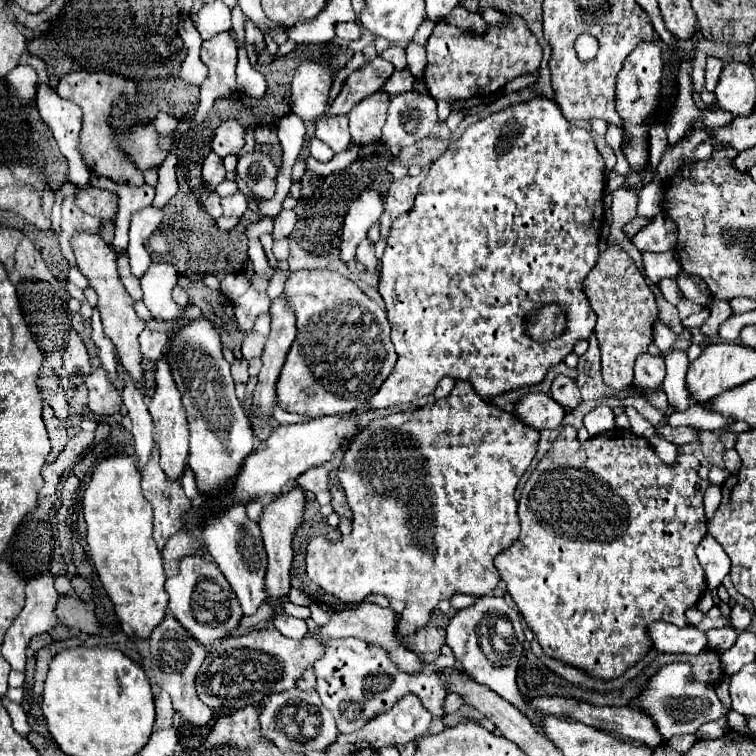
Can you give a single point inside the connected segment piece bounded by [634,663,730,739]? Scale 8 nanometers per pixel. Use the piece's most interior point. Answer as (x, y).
(680, 706)

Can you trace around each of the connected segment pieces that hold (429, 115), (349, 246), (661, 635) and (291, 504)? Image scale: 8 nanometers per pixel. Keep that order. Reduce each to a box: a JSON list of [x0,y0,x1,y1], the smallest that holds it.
[[382,91,438,147],[340,189,382,263],[650,623,708,655],[260,489,304,615]]

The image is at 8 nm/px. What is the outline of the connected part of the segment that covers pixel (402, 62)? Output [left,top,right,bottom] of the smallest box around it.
[382,45,406,69]

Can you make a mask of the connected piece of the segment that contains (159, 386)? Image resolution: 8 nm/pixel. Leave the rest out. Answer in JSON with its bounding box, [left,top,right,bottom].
[148,357,188,481]

